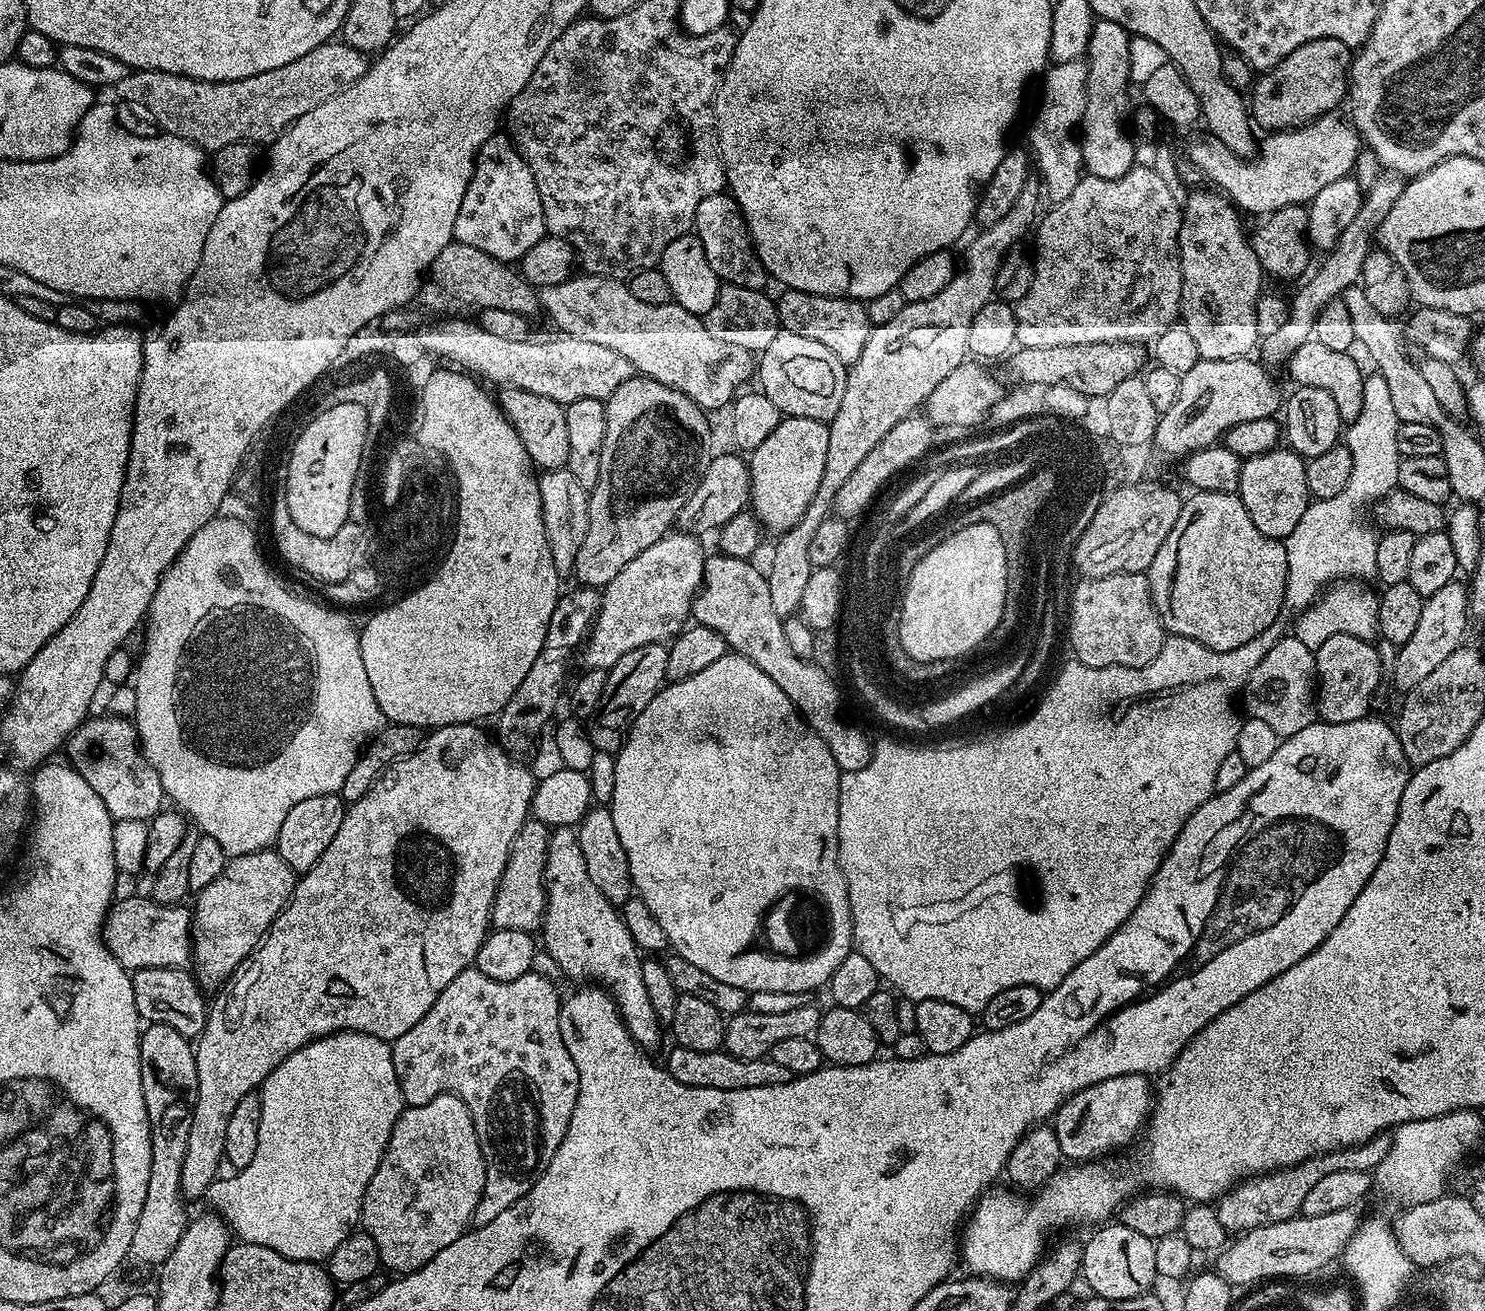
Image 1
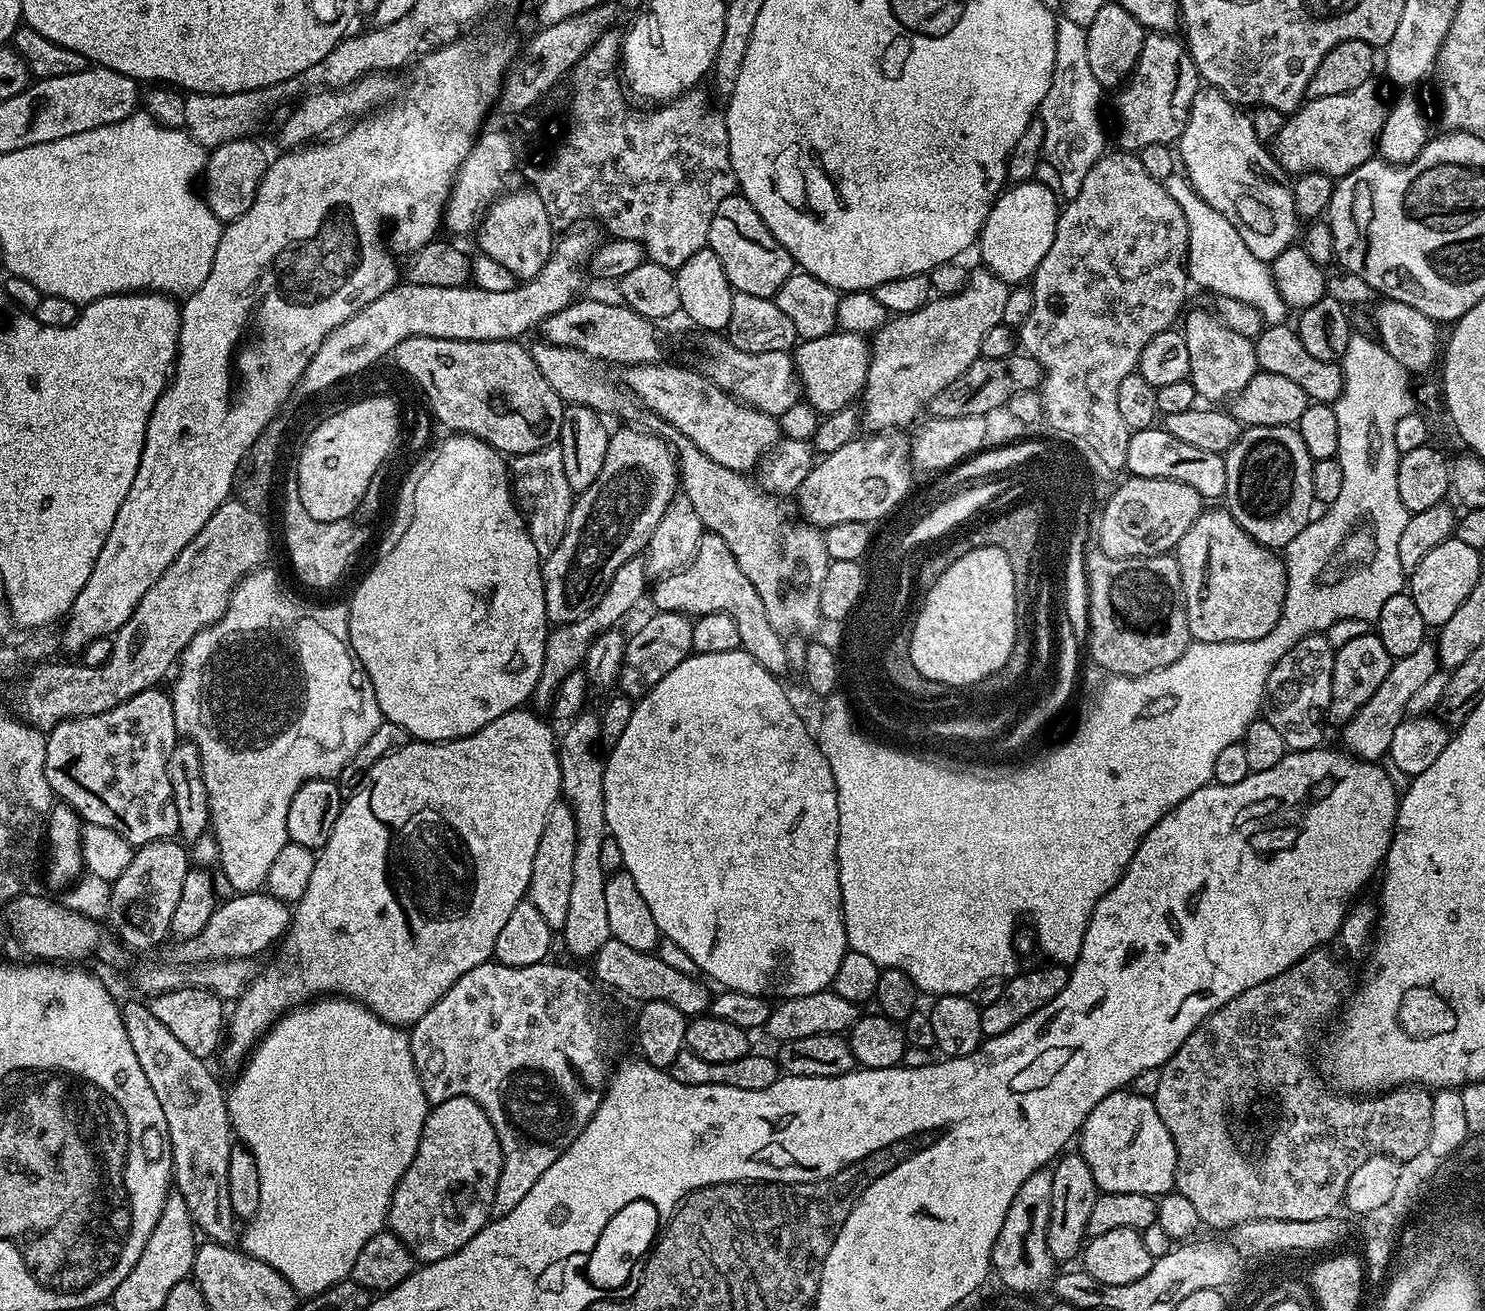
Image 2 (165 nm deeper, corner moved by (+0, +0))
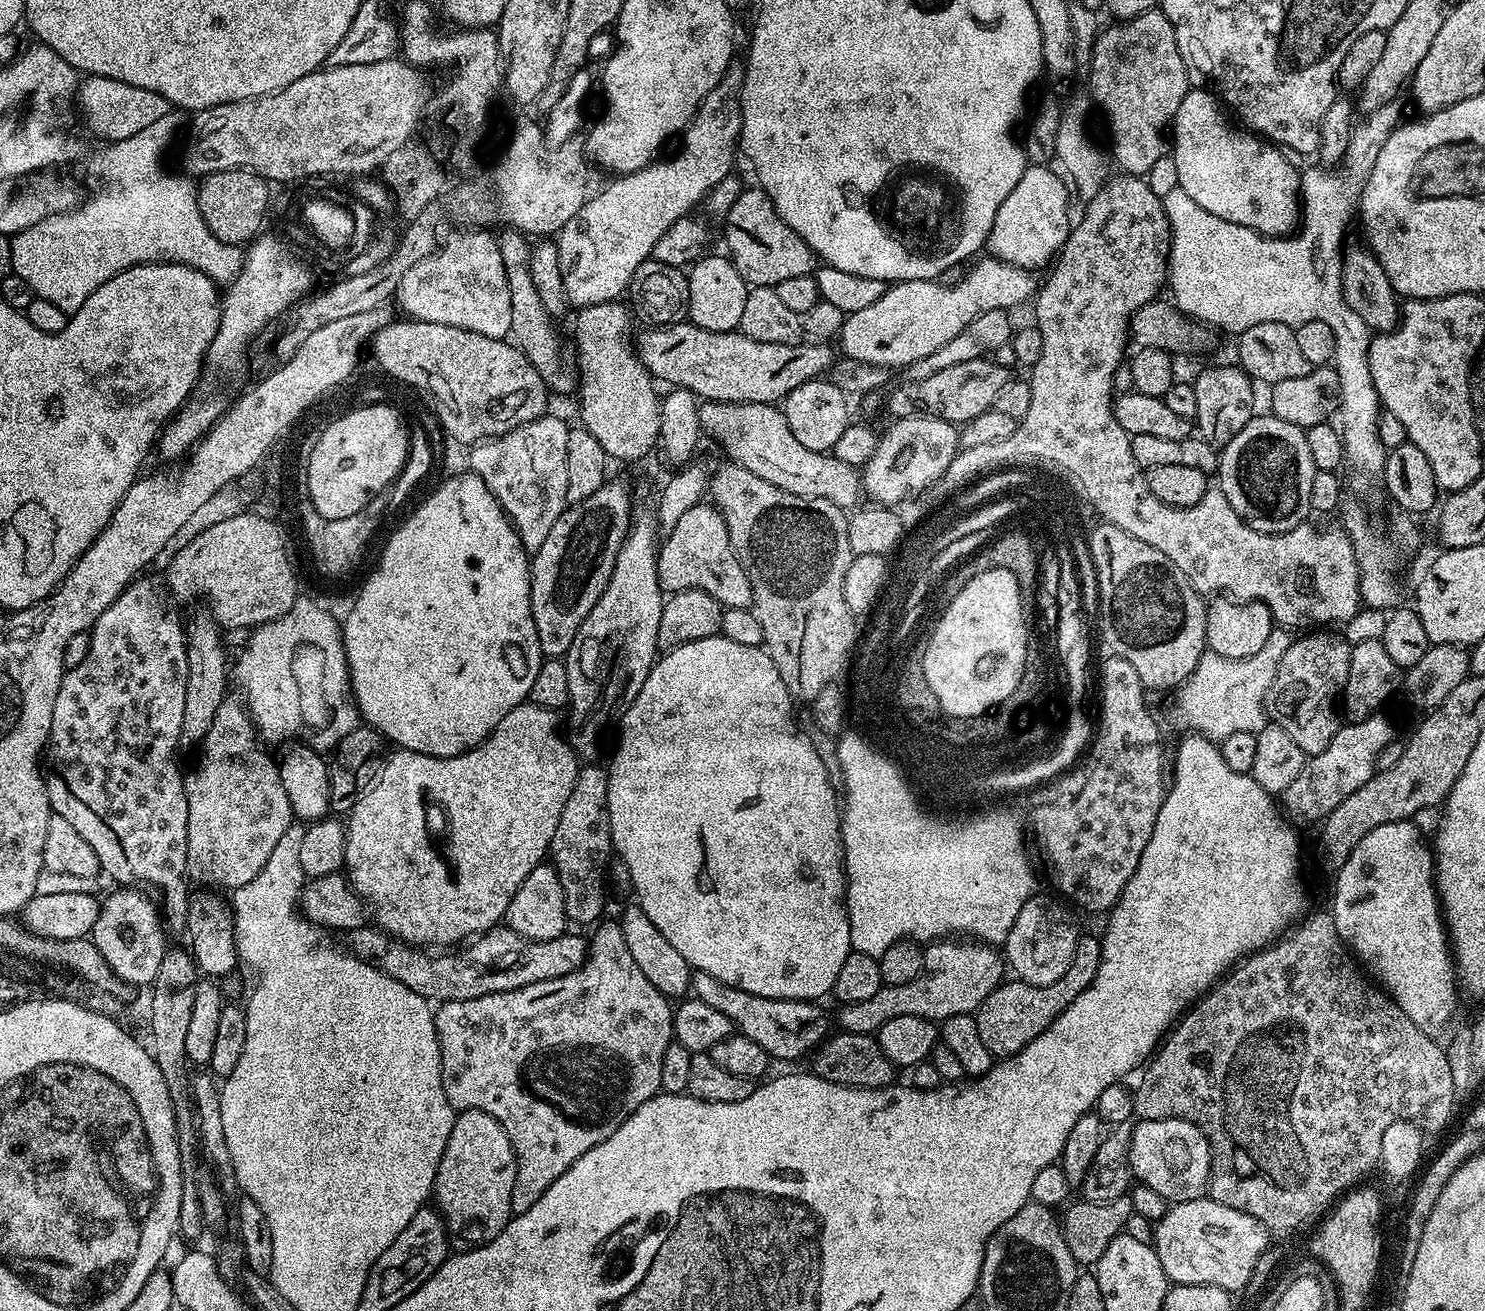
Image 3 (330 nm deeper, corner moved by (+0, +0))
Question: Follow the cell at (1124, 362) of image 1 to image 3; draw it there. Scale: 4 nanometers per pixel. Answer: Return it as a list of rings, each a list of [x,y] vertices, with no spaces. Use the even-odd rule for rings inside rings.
[[[990,358],[961,362],[938,370],[930,378],[920,382],[897,383],[897,388],[888,396],[889,417],[901,420],[911,416],[933,416],[957,426],[978,418],[978,414],[992,407],[994,398],[1010,379],[1009,369],[998,366]]]

